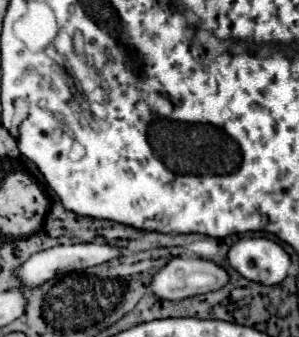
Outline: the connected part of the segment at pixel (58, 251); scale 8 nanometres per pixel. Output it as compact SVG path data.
M72 244L54 246L50 250L36 252L18 270L18 278L28 286L38 286L58 274L72 270L86 270L124 256L124 250L108 244Z

